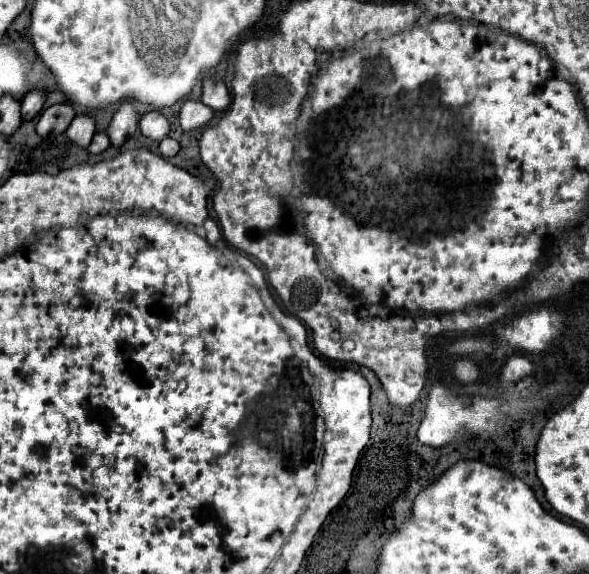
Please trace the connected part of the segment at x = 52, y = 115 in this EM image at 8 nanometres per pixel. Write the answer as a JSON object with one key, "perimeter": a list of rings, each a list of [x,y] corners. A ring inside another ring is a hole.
{"perimeter":[[[54,104],[40,114],[40,120],[36,124],[36,132],[40,136],[62,134],[70,126],[74,116],[76,116],[76,112],[70,104]]]}

